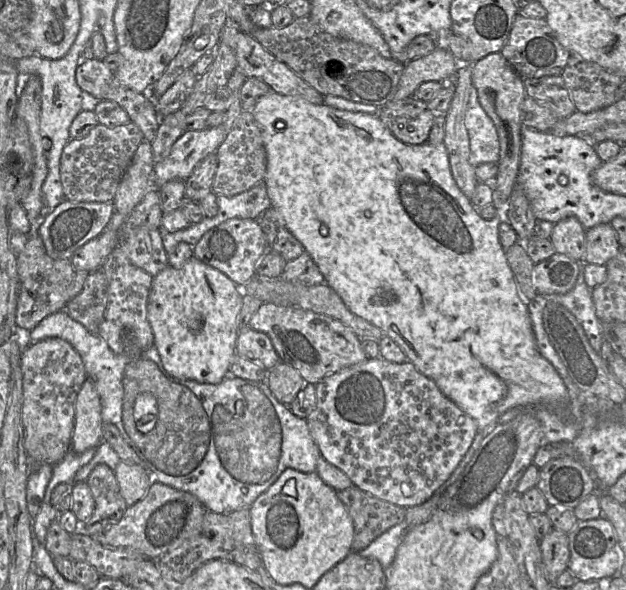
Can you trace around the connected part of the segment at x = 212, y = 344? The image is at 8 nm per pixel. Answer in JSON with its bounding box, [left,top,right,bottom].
[147,257,243,384]

